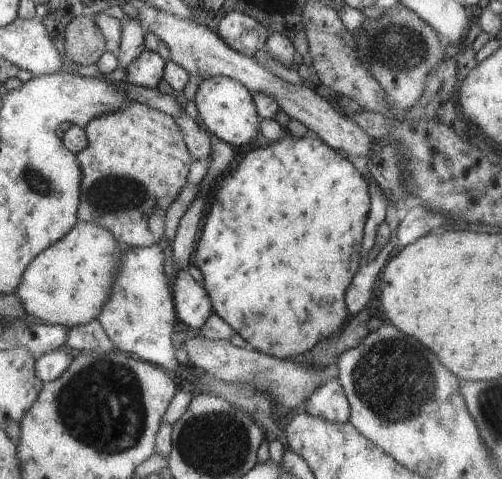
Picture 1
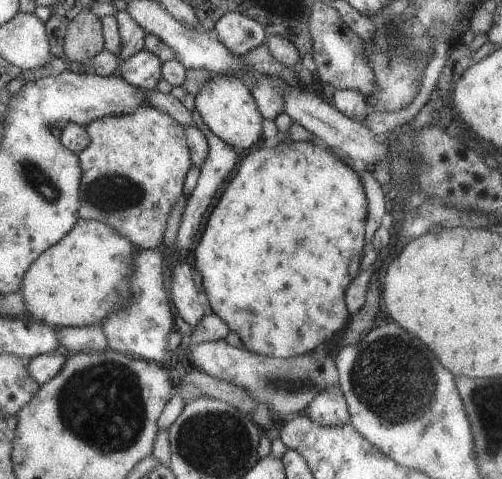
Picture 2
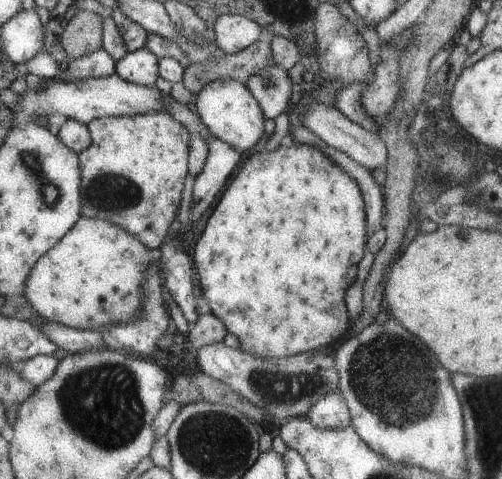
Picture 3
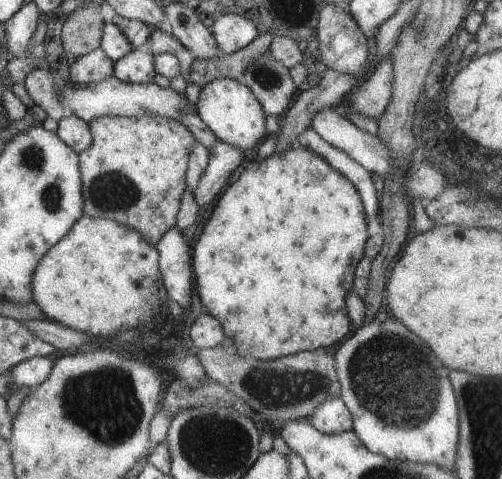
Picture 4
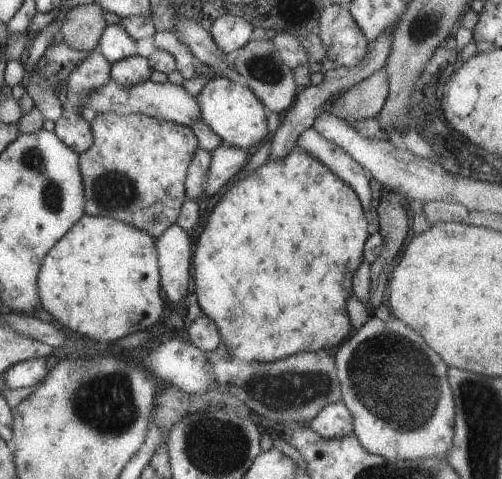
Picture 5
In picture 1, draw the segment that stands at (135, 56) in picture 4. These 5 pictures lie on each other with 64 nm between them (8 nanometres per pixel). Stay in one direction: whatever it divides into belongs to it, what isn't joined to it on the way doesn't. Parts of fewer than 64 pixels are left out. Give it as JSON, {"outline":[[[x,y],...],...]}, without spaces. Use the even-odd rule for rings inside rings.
{"outline":[[[147,49],[126,66],[126,81],[134,86],[156,89],[163,79],[164,66],[167,60],[160,54],[148,51]]]}

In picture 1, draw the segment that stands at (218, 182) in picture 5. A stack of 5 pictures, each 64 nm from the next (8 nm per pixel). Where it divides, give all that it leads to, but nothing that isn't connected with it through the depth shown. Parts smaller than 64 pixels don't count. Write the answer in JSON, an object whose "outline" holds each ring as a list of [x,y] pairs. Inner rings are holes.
{"outline":[[[195,119],[196,124],[202,128],[202,130],[206,130],[206,132],[210,135],[210,144],[212,145],[212,149],[210,152],[210,166],[208,166],[208,174],[204,176],[204,180],[202,182],[198,183],[197,185],[200,186],[200,190],[198,190],[198,196],[196,196],[196,200],[190,204],[190,208],[188,208],[188,211],[182,218],[180,219],[175,239],[170,243],[169,249],[167,252],[170,252],[172,256],[172,260],[176,262],[176,266],[178,266],[179,269],[182,268],[189,268],[193,264],[193,252],[195,251],[195,244],[197,243],[197,239],[199,236],[199,233],[201,232],[202,225],[205,220],[205,216],[207,213],[206,208],[206,200],[208,193],[210,192],[212,186],[217,186],[219,179],[221,178],[218,176],[218,174],[225,174],[230,170],[230,162],[234,160],[234,150],[230,148],[229,144],[226,144],[223,140],[220,140],[220,138],[215,137],[214,134],[210,134],[210,132],[207,130],[206,126],[202,124],[202,120]]]}

